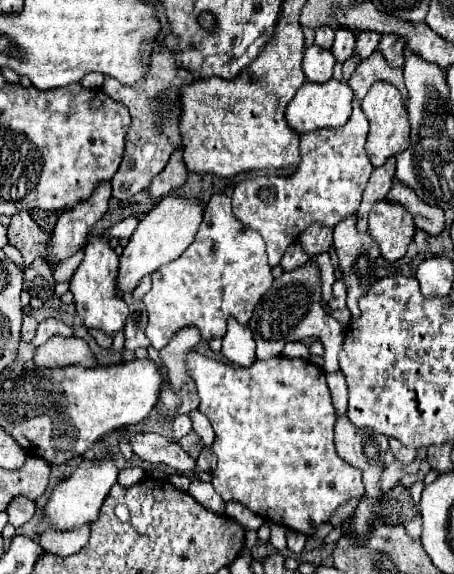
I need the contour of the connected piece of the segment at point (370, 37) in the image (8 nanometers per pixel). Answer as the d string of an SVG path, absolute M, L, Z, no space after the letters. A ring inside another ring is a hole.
M360 30L356 40L356 52L360 54L360 58L368 58L376 50L378 42L380 42L380 34L372 30Z

